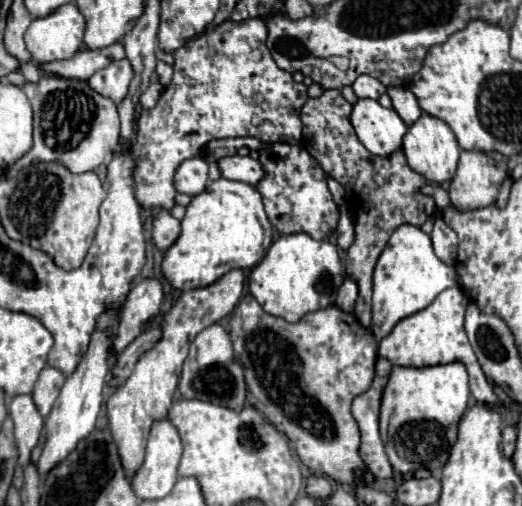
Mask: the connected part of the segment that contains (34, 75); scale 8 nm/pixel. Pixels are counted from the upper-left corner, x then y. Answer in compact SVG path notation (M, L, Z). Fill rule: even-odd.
M25 62L23 64L23 76L25 76L25 80L27 82L33 82L33 84L37 84L39 80L41 80L41 72L39 72L39 68L33 64L33 62Z

